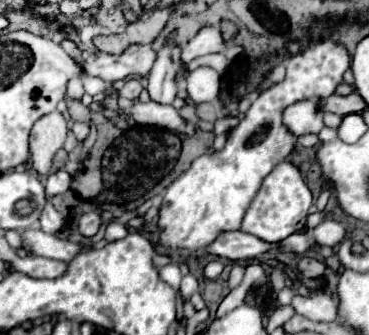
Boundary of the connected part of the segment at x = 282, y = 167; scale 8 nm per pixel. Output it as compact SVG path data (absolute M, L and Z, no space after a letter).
M283 161L263 179L263 185L261 185L257 197L253 199L251 207L245 213L241 229L247 231L247 233L257 235L259 239L265 239L269 243L277 243L285 235L291 235L293 231L297 231L297 229L301 231L303 229L301 225L307 219L307 215L309 215L311 203L313 203L313 195L307 189L305 181L301 179L297 167L287 163L287 161Z

